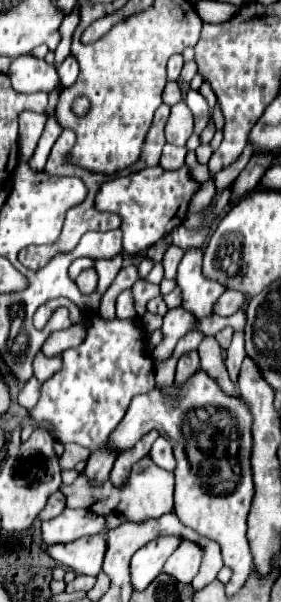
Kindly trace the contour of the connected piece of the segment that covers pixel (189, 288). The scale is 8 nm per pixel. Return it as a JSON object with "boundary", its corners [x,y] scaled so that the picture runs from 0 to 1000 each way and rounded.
{"boundary":[[[715,414],[665,417],[637,437],[637,457],[630,457],[648,487],[644,508],[705,528],[751,523],[758,503],[801,483],[801,477],[715,457],[715,434],[722,434]]]}

